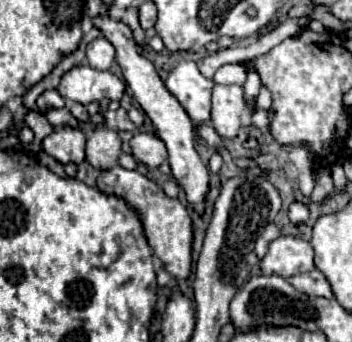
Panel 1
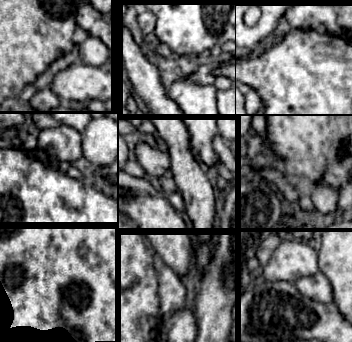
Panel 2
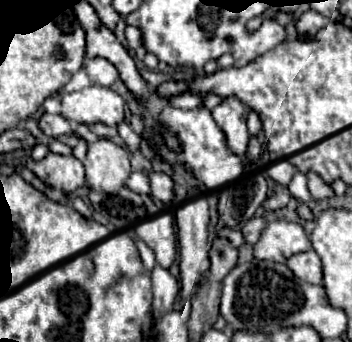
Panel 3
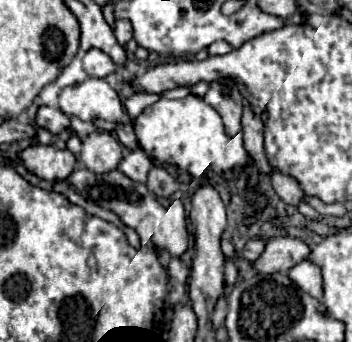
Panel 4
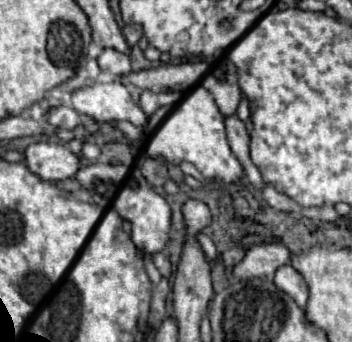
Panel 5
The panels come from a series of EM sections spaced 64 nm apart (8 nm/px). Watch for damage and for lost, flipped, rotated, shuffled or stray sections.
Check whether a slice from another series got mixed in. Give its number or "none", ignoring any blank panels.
none

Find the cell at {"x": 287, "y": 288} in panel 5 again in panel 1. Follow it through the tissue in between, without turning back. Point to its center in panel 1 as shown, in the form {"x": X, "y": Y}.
{"x": 313, "y": 284}

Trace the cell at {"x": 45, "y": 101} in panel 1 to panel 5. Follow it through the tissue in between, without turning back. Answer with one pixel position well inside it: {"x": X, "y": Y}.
{"x": 62, "y": 117}

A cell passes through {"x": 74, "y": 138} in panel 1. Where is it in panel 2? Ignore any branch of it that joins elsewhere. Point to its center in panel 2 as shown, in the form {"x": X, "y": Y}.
{"x": 65, "y": 144}

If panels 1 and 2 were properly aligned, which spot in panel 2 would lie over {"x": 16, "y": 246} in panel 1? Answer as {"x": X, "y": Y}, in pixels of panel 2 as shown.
{"x": 13, "y": 246}

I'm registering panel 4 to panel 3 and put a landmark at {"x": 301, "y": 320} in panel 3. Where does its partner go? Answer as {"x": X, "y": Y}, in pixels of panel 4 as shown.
{"x": 306, "y": 328}

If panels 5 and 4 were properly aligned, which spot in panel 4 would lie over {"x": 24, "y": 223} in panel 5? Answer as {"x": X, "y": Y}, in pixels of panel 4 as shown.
{"x": 15, "y": 228}

